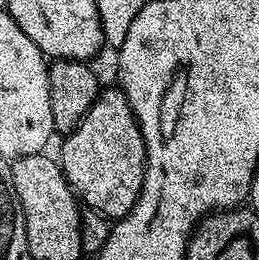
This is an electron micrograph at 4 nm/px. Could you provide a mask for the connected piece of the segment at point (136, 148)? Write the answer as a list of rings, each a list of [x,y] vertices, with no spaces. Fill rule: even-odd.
[[[103,88],[97,101],[71,133],[65,134],[60,164],[66,182],[85,208],[117,219],[128,215],[144,183],[146,144],[136,115],[121,88]]]

